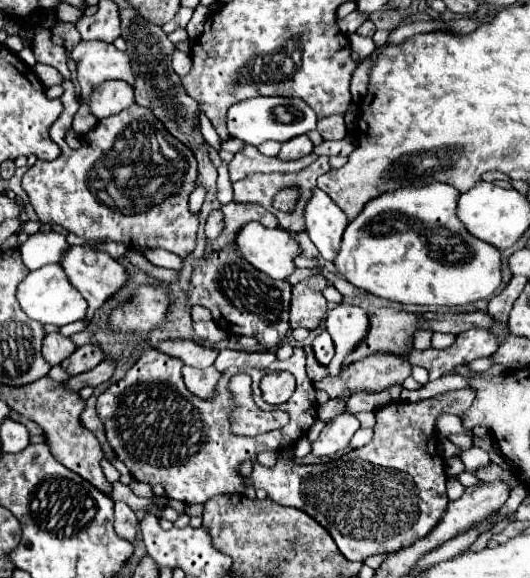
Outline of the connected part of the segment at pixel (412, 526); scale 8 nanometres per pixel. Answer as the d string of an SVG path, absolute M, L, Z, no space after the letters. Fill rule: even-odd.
M463 388L463 390L451 390L437 394L429 400L421 402L389 402L375 410L375 428L373 428L373 440L371 444L347 452L343 458L329 462L329 464L309 464L309 466L297 466L292 459L282 457L277 460L273 468L265 468L255 462L253 472L249 478L253 480L255 488L261 488L267 492L267 496L281 504L281 506L293 506L309 516L313 516L329 534L333 536L335 544L339 546L341 554L347 560L363 562L367 556L373 554L389 554L393 550L399 550L401 546L409 546L409 542L415 542L417 538L423 538L433 530L437 524L437 518L441 518L449 498L447 498L447 474L445 474L445 460L437 446L437 418L441 414L455 414L463 416L475 398L475 390ZM445 402L453 402L451 408L447 408Z

